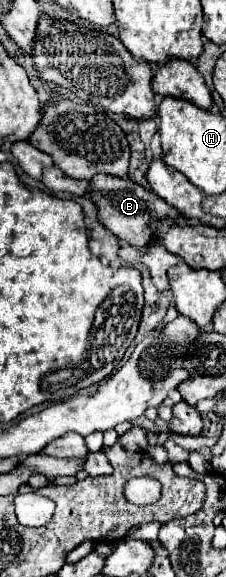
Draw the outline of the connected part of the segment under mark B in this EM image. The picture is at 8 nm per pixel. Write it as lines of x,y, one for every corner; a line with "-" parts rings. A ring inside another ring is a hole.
97,174
89,182
89,190
85,196
91,198
91,202
97,206
99,222
109,232
113,232
119,240
123,240
135,248
145,248
151,240
155,240
153,232
149,228
149,222
155,222
161,218
173,218
173,220
183,222
183,218
177,214
175,208
171,208
167,202
163,202
157,194
131,182
129,178
115,178
115,176
107,176
107,174

